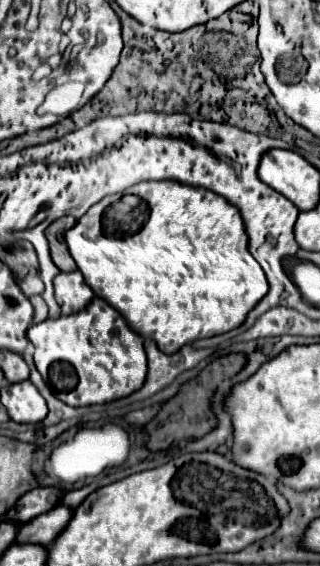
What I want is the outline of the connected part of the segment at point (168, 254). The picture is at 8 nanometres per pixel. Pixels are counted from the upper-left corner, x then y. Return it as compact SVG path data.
M143 181L137 183L133 187L129 187L123 193L117 195L109 195L105 199L101 199L99 203L95 203L79 221L73 229L67 231L65 235L67 247L71 257L75 259L79 271L83 273L87 285L95 291L97 297L101 297L103 301L107 301L113 309L117 309L127 325L139 333L141 337L149 337L157 343L157 347L163 353L175 353L177 349L181 349L183 345L195 341L195 339L203 339L203 337L213 337L213 335L221 335L227 333L235 327L239 327L247 313L263 299L263 295L267 293L267 279L265 273L261 269L261 265L253 259L253 255L249 253L249 237L245 231L245 223L243 217L239 215L239 209L235 209L227 199L223 199L221 195L201 189L201 187L189 187L189 185L181 185L177 181Z

